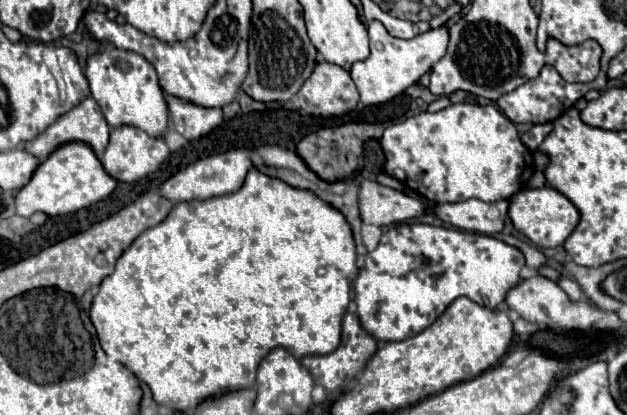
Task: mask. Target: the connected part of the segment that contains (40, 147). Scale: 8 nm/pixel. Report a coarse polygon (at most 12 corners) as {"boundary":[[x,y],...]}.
{"boundary":[[90,96],[58,118],[26,150],[44,162],[68,142],[98,158],[110,126]]}

